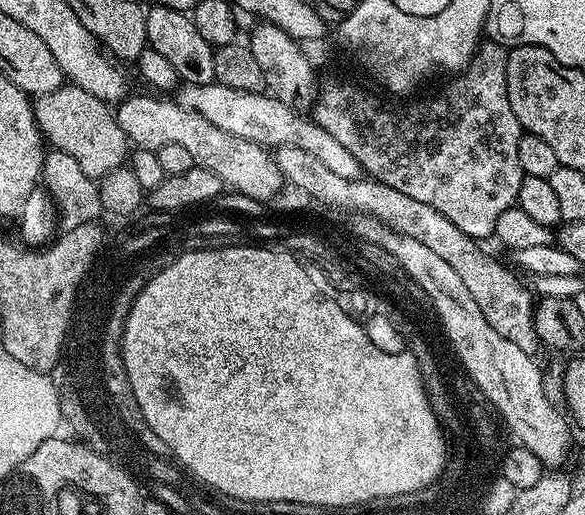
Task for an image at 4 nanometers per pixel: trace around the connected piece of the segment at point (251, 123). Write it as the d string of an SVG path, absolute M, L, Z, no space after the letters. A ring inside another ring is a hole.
M183 84L175 92L175 103L185 110L201 114L206 121L212 122L218 129L225 130L231 136L245 138L263 147L277 149L281 145L298 146L313 154L333 174L349 181L360 180L364 170L353 158L349 150L341 146L333 134L329 134L318 122L303 118L296 109L285 106L275 96L265 92L236 92L224 84Z

